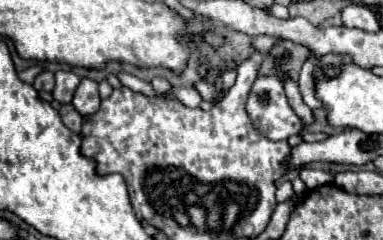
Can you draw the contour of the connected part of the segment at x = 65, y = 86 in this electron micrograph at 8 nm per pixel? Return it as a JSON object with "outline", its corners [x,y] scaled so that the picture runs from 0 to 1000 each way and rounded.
{"outline":[[[151,292],[146,300],[146,367],[136,383],[141,417],[151,417],[157,433],[178,433],[193,400],[193,375],[209,350],[209,317],[193,308],[188,292]]]}

